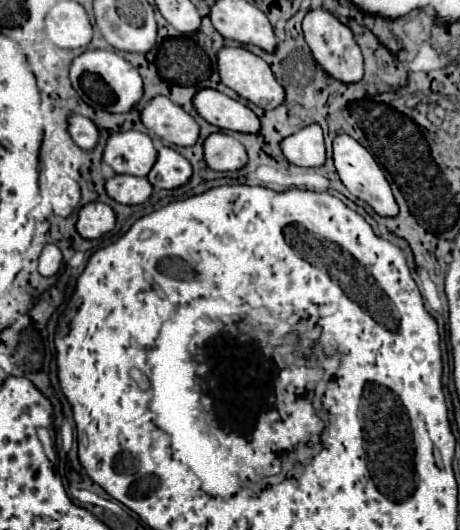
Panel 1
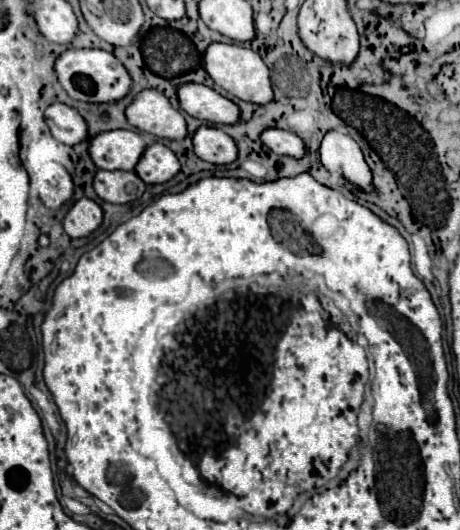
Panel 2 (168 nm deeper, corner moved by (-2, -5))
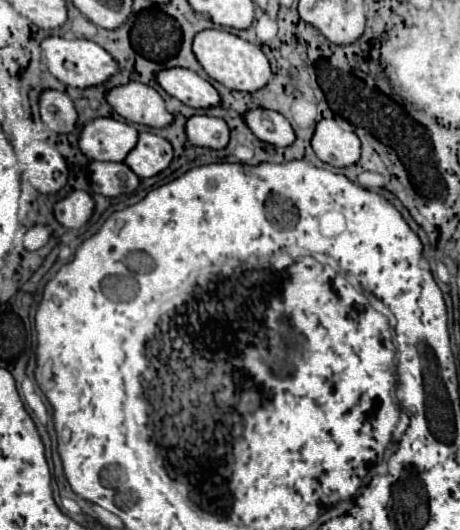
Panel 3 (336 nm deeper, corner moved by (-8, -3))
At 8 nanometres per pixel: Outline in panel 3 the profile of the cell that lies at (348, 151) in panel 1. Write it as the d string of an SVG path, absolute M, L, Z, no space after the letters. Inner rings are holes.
M320 120L310 140L316 156L336 168L356 164L360 160L360 140L354 132L342 130L336 120Z

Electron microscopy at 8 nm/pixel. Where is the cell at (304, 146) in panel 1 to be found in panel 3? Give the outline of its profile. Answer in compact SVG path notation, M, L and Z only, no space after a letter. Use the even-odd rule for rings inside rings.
M254 108L254 110L244 112L242 118L246 126L252 130L252 134L260 138L262 142L268 142L274 146L290 146L296 138L290 122L280 112Z

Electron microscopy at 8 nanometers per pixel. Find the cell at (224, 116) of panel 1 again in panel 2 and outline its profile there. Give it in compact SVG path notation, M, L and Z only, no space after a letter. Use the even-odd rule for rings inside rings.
M182 84L178 88L180 106L194 118L212 124L238 124L238 106L226 96L202 84Z

